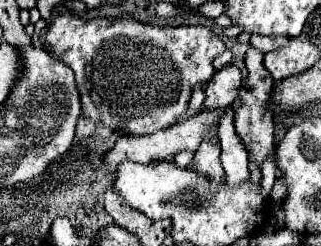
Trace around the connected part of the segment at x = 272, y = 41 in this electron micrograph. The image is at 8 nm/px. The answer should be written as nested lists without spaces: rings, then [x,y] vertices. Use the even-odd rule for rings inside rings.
[[[251,35],[251,45],[255,49],[259,49],[261,53],[269,53],[269,51],[275,51],[283,45],[287,45],[289,39],[283,39],[283,35]]]

